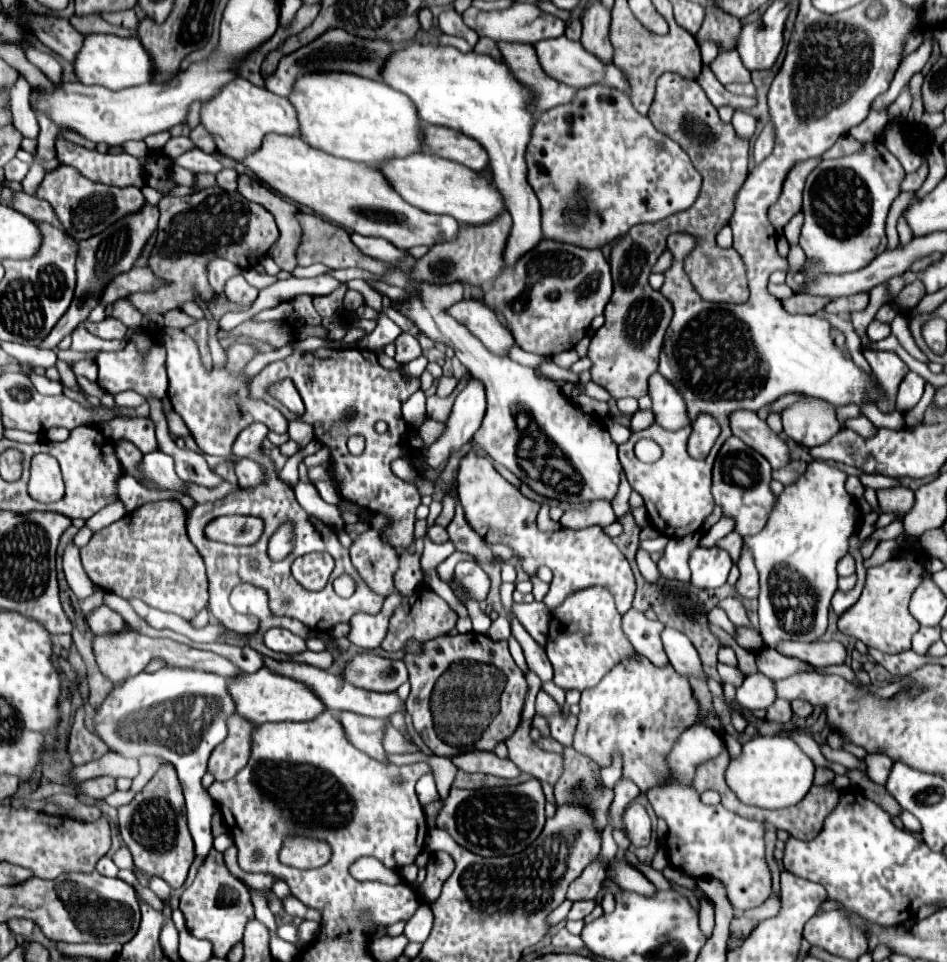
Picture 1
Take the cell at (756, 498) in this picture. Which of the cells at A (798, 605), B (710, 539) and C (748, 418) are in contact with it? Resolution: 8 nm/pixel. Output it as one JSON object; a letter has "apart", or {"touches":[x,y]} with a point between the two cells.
{"A":{"touches":[766,523]},"B":{"touches":[730,520]},"C":{"touches":[754,449]}}

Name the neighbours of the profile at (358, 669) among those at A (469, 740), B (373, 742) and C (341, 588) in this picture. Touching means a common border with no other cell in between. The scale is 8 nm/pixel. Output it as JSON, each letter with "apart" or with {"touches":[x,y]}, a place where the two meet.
{"A":{"touches":[406,668]},"B":"apart","C":"apart"}

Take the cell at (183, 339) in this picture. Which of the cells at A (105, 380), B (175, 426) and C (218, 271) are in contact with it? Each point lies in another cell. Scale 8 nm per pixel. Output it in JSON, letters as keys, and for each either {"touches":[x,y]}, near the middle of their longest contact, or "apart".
{"A":{"touches":[165,363]},"B":{"touches":[181,419]},"C":"apart"}

